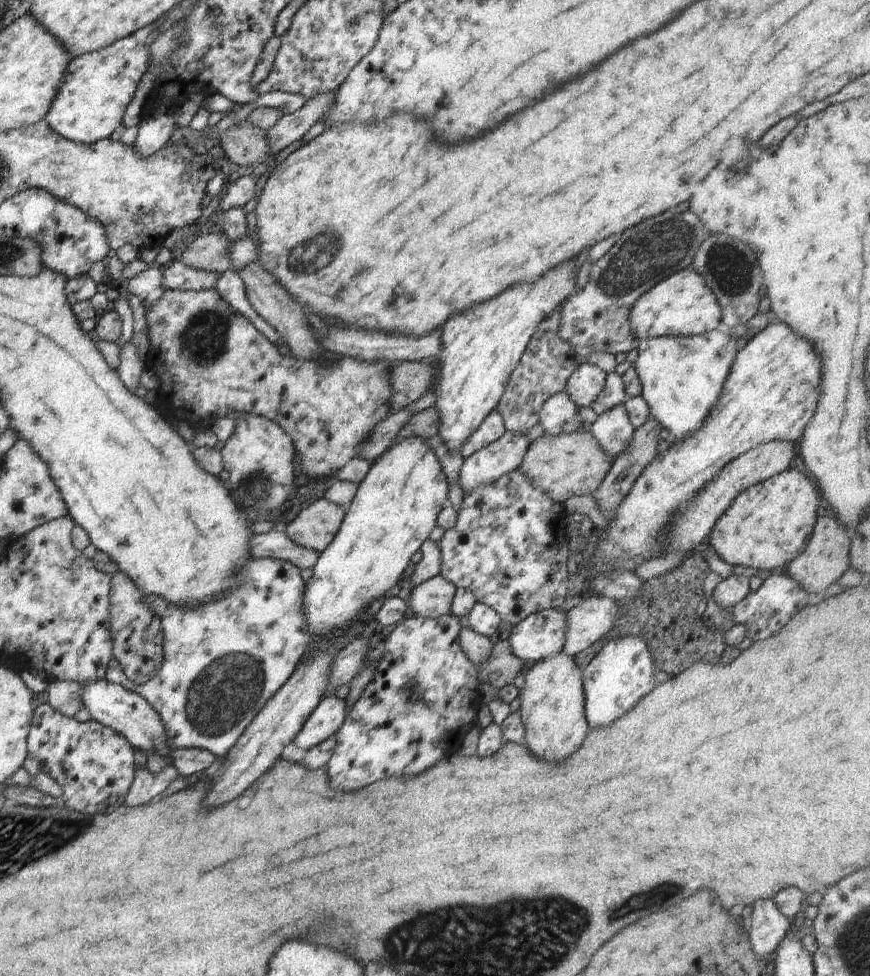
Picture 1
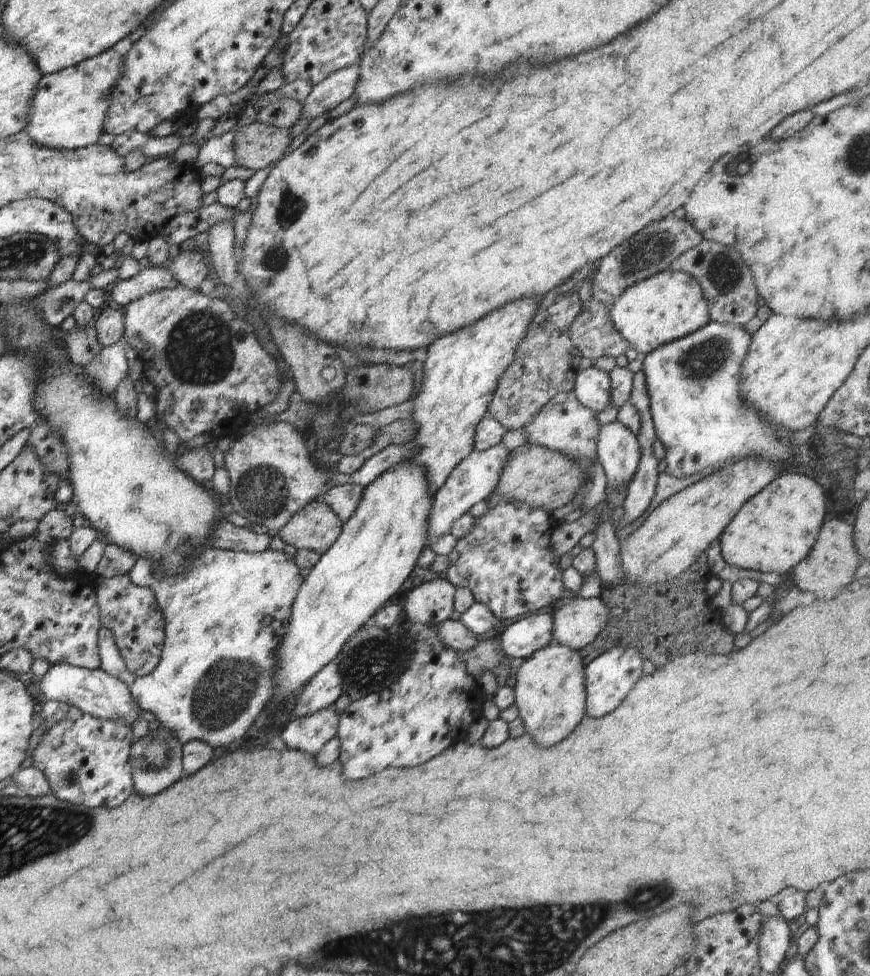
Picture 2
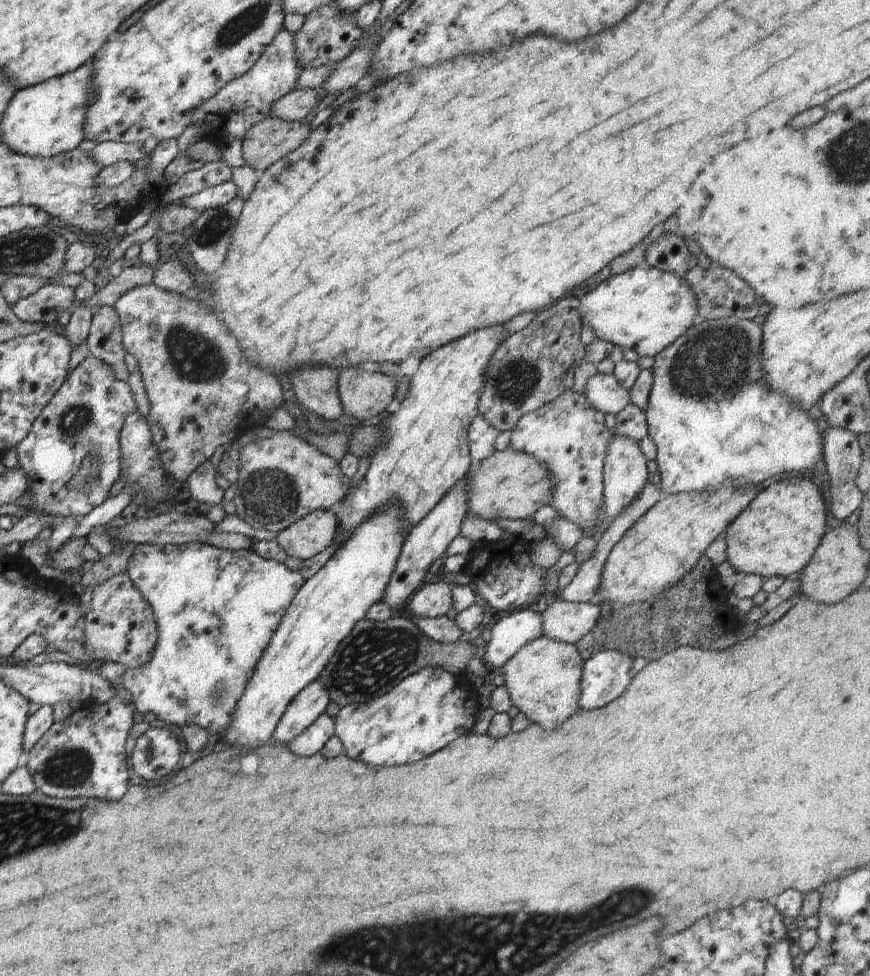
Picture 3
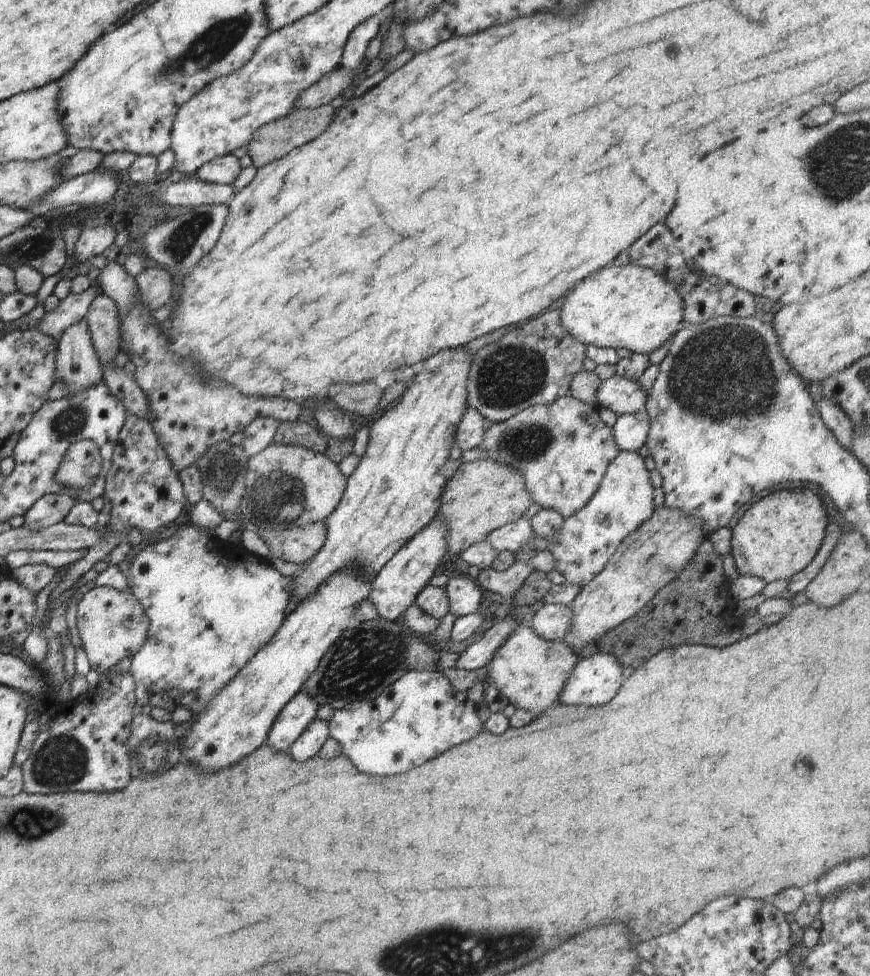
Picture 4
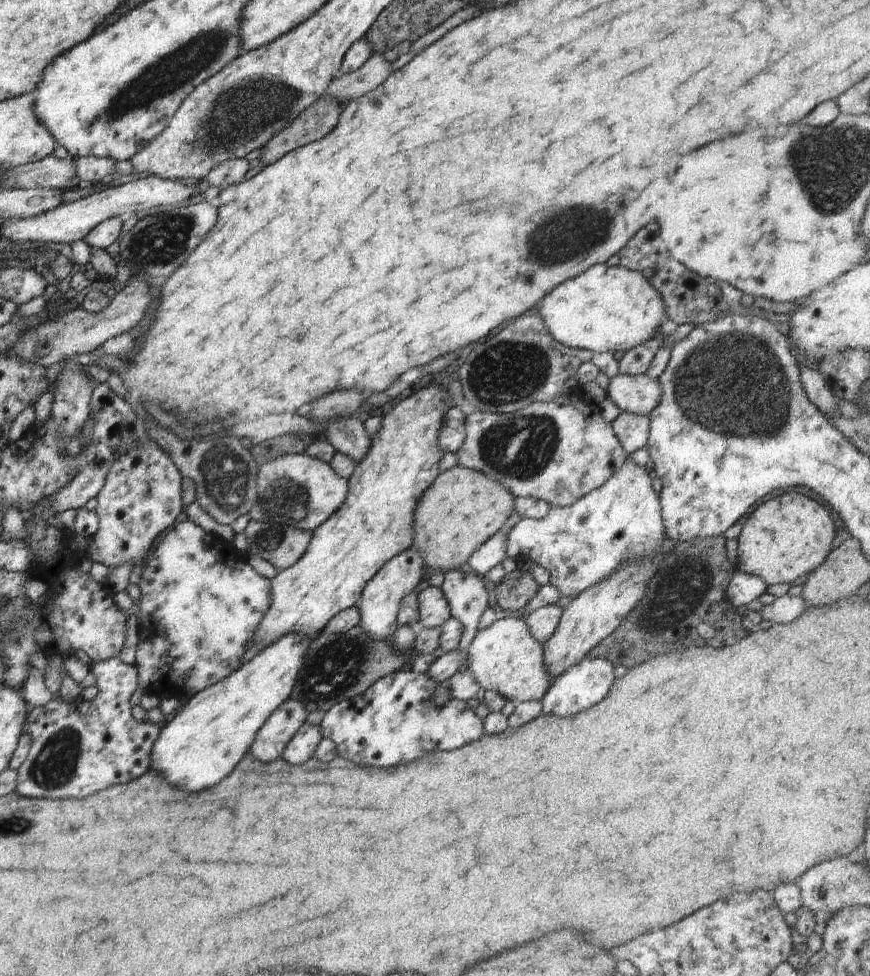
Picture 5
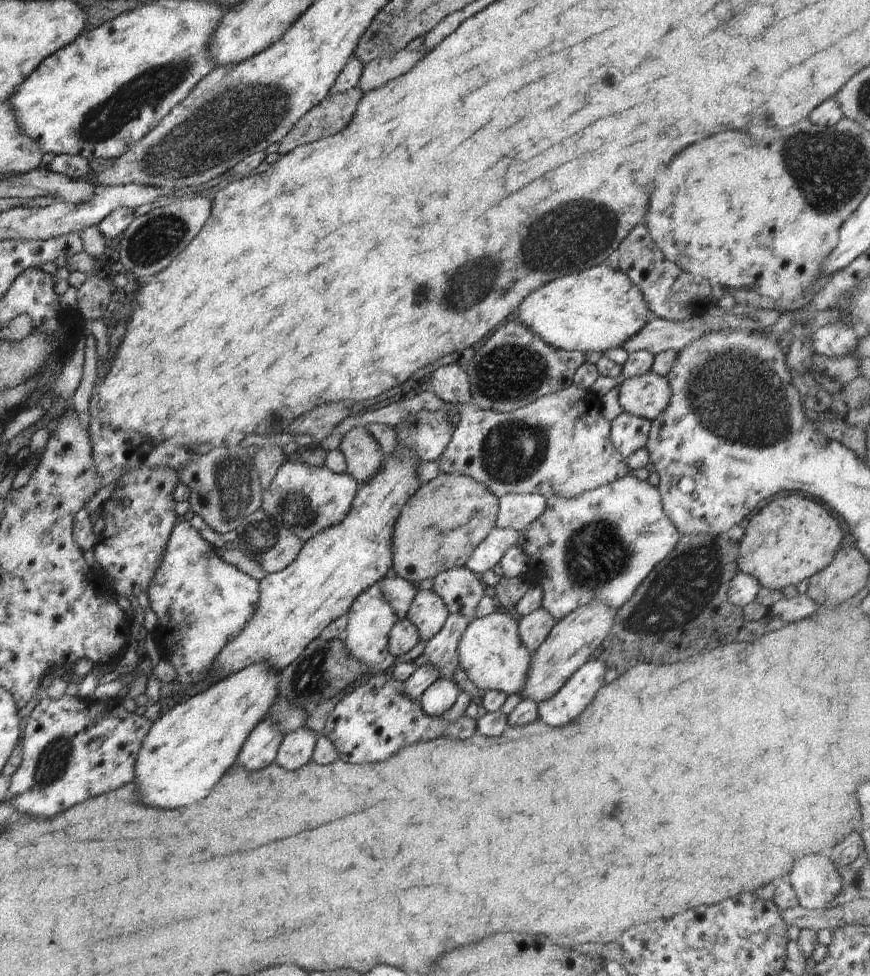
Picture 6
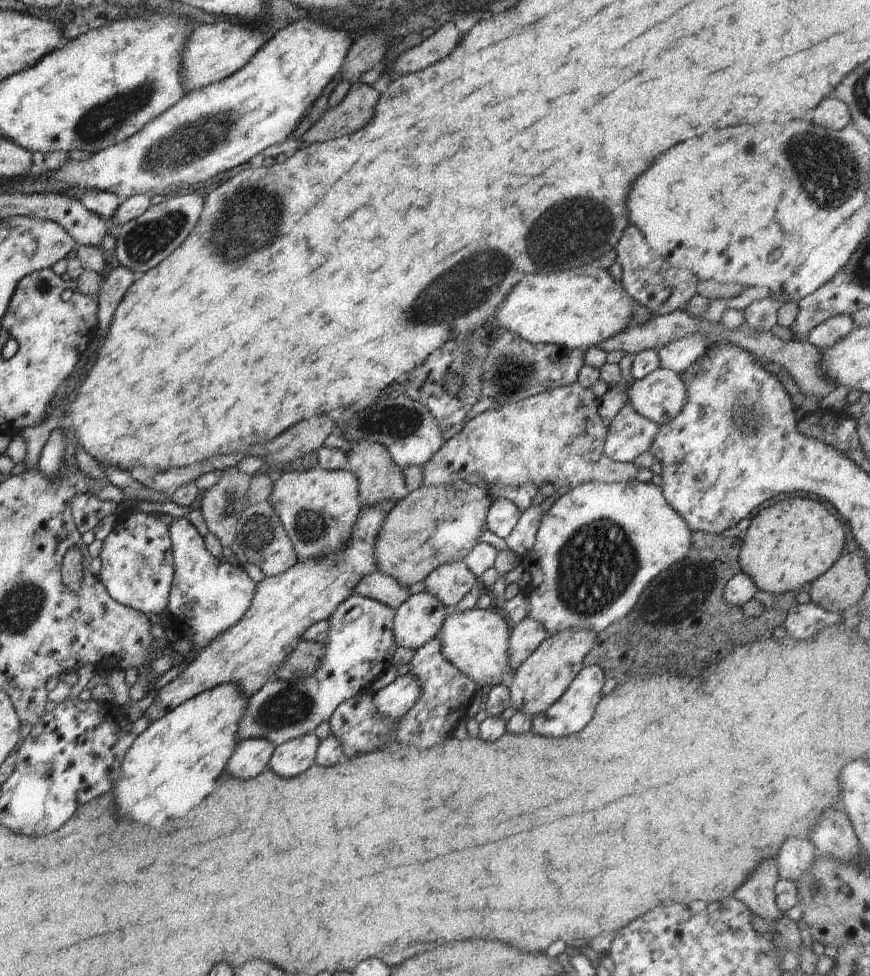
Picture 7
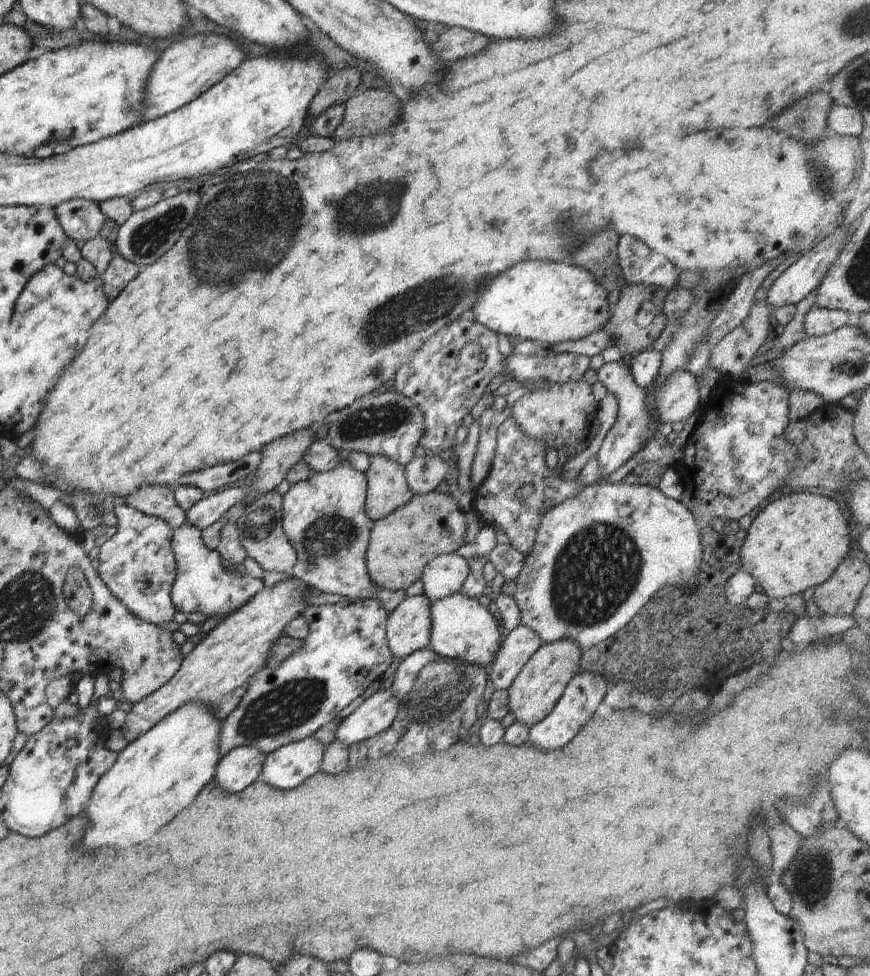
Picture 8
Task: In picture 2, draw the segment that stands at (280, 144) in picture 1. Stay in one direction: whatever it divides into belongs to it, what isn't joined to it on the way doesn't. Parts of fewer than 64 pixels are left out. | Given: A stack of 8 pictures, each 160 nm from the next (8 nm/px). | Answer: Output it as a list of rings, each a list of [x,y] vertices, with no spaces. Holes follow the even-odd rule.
[[[364,53],[360,54],[360,58],[352,66],[346,66],[346,68],[330,74],[311,88],[310,95],[303,103],[304,108],[302,108],[300,120],[313,121],[315,118],[331,112],[344,100],[353,96],[356,82],[358,82],[358,64]]]

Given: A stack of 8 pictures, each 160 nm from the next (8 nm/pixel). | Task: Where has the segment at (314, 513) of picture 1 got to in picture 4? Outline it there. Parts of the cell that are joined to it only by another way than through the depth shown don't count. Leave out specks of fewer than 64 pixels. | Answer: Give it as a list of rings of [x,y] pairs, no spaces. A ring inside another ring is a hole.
[[[320,521],[289,528],[259,529],[257,533],[268,544],[270,556],[300,566],[318,554],[324,546],[327,530]]]

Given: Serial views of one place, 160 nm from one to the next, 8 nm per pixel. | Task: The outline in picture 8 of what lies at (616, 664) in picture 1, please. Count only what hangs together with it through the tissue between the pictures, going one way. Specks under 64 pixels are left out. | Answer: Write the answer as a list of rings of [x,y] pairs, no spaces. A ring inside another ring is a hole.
[[[578,672],[564,689],[557,705],[540,722],[529,728],[529,740],[538,748],[556,750],[566,746],[590,718],[608,690],[607,682],[596,673]]]

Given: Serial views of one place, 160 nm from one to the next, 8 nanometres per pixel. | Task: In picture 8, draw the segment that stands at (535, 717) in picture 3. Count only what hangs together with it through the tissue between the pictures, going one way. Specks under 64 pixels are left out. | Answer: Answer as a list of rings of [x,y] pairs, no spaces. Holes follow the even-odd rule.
[[[461,592],[431,601],[430,646],[436,654],[444,658],[458,659],[470,666],[485,668],[492,664],[496,651],[500,648],[498,620],[478,600],[468,598]]]

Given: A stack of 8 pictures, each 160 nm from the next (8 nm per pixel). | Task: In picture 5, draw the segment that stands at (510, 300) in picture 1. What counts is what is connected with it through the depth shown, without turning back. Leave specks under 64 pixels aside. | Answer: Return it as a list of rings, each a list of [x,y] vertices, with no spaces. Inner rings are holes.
[[[454,378],[452,380],[442,381],[440,385],[436,382],[426,388],[418,390],[418,392],[412,394],[406,399],[400,401],[396,406],[394,406],[384,417],[381,418],[382,426],[376,433],[376,435],[371,438],[370,448],[367,450],[365,457],[358,461],[355,465],[353,473],[347,479],[348,481],[348,494],[344,499],[344,502],[340,505],[340,508],[330,515],[328,520],[325,520],[317,529],[314,529],[312,533],[312,538],[306,552],[302,555],[302,558],[298,559],[292,566],[287,569],[282,569],[273,579],[271,579],[271,603],[270,608],[266,611],[262,622],[258,625],[255,630],[255,635],[253,636],[253,644],[260,644],[260,646],[268,646],[273,642],[276,642],[279,638],[282,638],[288,633],[298,633],[303,637],[316,638],[323,628],[328,624],[328,621],[336,616],[339,612],[346,610],[347,608],[357,606],[359,600],[362,596],[362,591],[366,586],[367,582],[370,582],[371,578],[388,562],[393,556],[400,554],[403,550],[413,546],[414,540],[414,511],[418,501],[422,498],[422,495],[432,486],[432,483],[436,480],[436,477],[441,473],[439,469],[439,460],[443,455],[438,444],[438,437],[440,429],[442,428],[443,418],[445,417],[446,411],[449,408],[447,403],[447,397],[449,392],[454,392],[458,390],[457,383]]]

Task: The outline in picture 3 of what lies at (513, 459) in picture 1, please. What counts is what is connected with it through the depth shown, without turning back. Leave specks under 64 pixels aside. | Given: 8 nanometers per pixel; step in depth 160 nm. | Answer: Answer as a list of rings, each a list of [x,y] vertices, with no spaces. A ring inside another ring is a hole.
[[[466,473],[437,503],[436,506],[410,532],[403,542],[394,572],[390,577],[383,596],[384,602],[391,608],[408,602],[409,598],[423,586],[423,579],[431,564],[444,556],[447,546],[461,534],[461,524],[467,511],[469,497],[469,474]]]

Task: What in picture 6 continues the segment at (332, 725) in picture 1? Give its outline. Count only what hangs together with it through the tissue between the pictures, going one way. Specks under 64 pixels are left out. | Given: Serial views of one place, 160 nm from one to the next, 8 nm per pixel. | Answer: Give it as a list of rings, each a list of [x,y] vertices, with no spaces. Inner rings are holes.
[[[302,725],[295,731],[284,734],[275,763],[286,770],[303,767],[311,761],[316,743],[316,732]]]

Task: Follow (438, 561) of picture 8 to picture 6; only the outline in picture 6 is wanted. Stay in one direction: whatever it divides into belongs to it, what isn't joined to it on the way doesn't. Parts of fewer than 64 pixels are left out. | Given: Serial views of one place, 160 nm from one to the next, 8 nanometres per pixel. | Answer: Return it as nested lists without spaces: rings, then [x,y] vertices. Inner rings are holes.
[[[465,566],[439,572],[433,581],[433,591],[442,597],[449,612],[470,617],[471,620],[475,617],[478,602],[490,593],[481,578]]]

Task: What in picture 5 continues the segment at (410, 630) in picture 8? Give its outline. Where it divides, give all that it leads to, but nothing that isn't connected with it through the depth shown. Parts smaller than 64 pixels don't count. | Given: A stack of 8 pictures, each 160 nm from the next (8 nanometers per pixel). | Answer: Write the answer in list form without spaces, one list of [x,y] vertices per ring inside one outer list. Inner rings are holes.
[[[423,585],[417,592],[420,628],[441,627],[450,617],[450,607],[444,593],[438,587]]]

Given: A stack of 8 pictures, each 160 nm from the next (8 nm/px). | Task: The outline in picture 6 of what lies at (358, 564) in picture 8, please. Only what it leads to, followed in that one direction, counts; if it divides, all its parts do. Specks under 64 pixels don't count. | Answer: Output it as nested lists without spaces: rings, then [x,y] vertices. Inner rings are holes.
[[[296,456],[286,460],[276,471],[272,482],[261,494],[261,508],[279,521],[302,542],[321,530],[342,522],[353,505],[359,484],[348,473],[335,473],[328,467],[315,467],[296,462]],[[398,576],[392,578],[384,577],[380,582],[383,597],[388,601],[397,617],[399,619],[406,618],[418,591],[416,584],[409,583]]]

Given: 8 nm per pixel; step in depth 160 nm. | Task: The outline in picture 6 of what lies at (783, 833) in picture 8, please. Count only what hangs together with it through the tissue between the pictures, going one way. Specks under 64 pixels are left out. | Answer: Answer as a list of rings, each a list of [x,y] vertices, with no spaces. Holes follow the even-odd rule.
[[[824,854],[803,856],[794,863],[792,870],[785,876],[784,880],[790,883],[792,888],[795,888],[800,906],[809,911],[829,909],[828,905],[840,895],[842,888],[842,879],[836,865]]]

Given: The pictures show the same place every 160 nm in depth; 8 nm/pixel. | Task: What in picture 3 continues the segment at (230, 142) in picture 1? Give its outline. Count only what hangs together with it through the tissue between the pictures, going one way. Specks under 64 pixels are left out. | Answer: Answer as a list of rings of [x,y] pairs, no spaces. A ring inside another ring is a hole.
[[[266,117],[241,138],[243,159],[250,168],[265,171],[277,160],[294,152],[310,136],[309,125]]]

